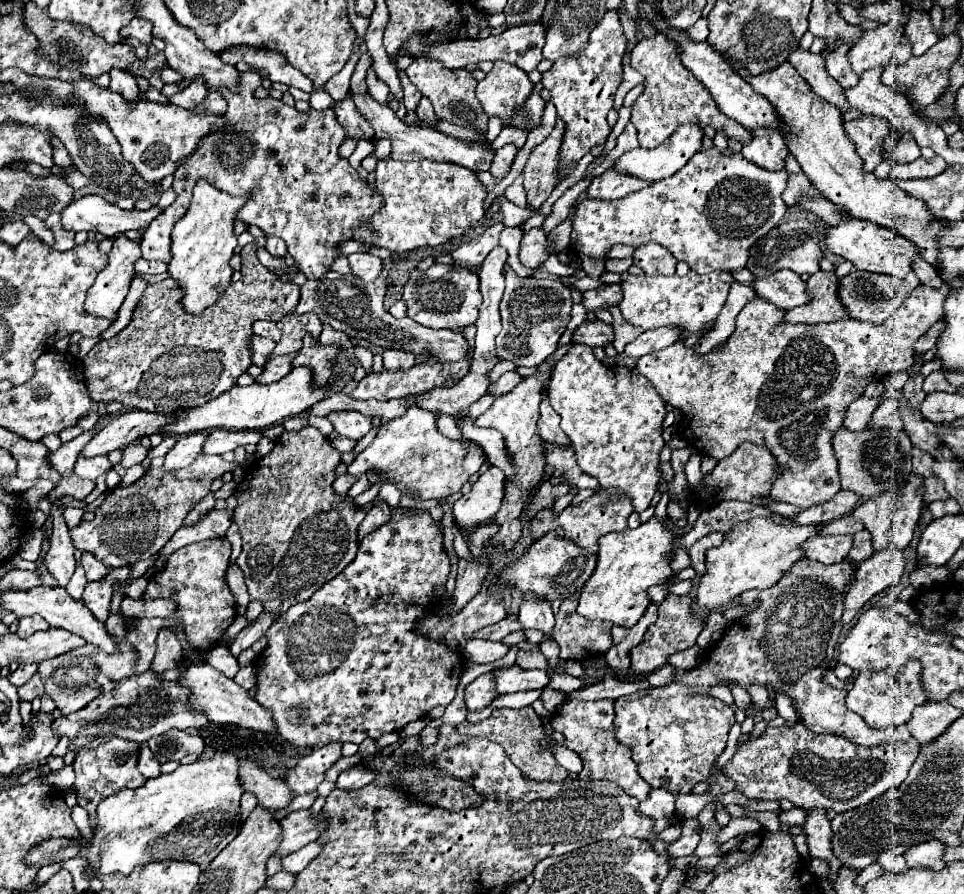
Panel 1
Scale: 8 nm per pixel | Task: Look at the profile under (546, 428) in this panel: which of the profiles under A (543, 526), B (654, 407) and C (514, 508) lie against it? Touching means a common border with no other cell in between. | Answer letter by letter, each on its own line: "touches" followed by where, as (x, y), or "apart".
A: apart
B: touches (560, 419)
C: touches (538, 419)

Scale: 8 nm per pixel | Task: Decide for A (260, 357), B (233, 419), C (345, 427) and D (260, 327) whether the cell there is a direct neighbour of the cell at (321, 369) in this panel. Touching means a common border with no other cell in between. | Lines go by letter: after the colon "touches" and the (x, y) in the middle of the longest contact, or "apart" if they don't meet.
A: apart
B: touches (312, 375)
C: apart
D: apart

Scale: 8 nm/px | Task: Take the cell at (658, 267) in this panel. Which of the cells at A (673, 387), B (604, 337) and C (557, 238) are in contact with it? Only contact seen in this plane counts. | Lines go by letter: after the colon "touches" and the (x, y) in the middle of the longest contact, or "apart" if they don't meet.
A: apart
B: apart
C: apart

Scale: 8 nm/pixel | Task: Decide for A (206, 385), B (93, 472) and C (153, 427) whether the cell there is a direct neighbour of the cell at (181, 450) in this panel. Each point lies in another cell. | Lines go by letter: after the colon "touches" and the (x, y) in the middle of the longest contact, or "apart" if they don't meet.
A: apart
B: apart
C: apart

